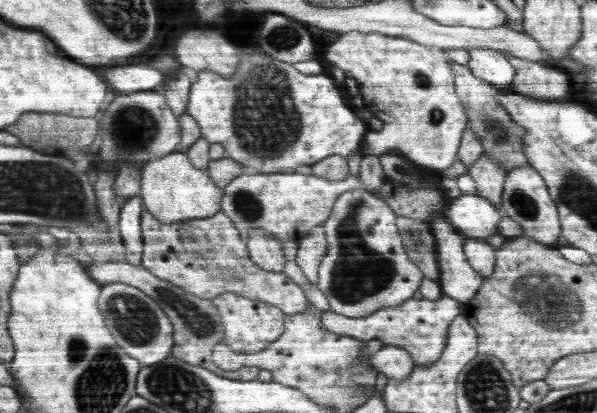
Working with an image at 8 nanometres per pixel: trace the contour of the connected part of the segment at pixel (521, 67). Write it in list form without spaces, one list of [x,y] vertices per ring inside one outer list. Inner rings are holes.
[[[511,55],[506,59],[515,69],[512,90],[525,97],[543,100],[563,100],[573,94],[569,86],[572,79],[558,66],[551,66],[544,61],[531,62]]]

